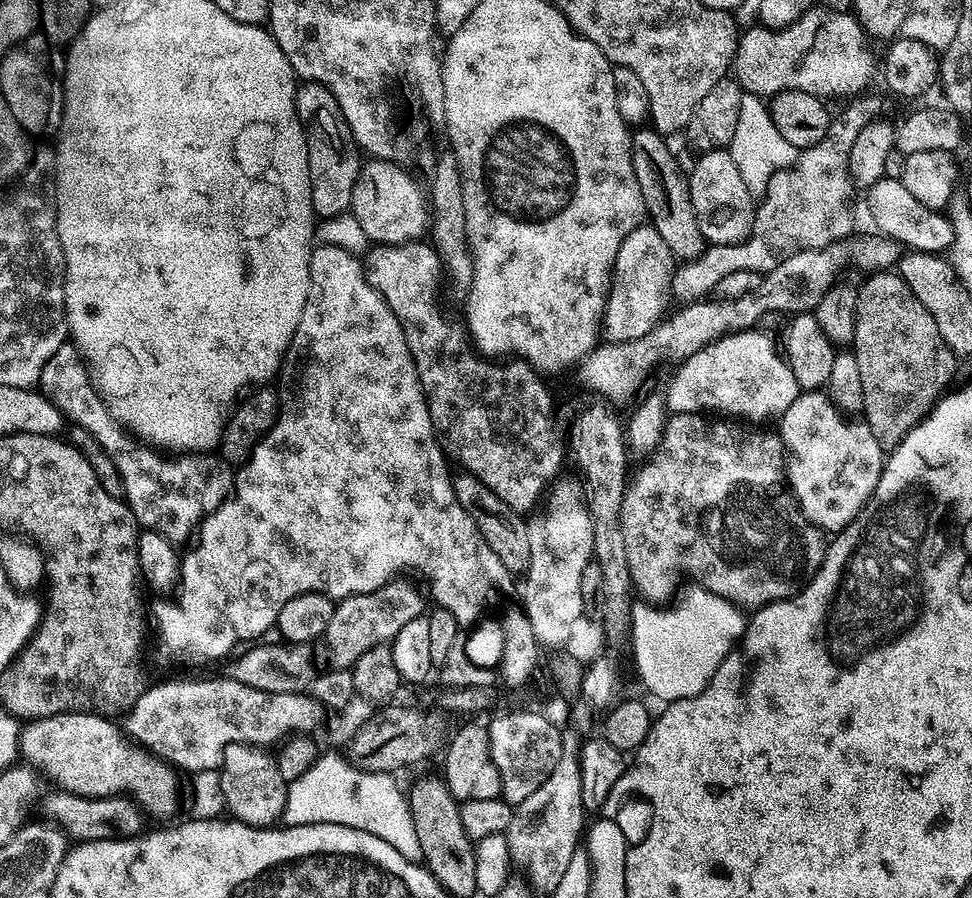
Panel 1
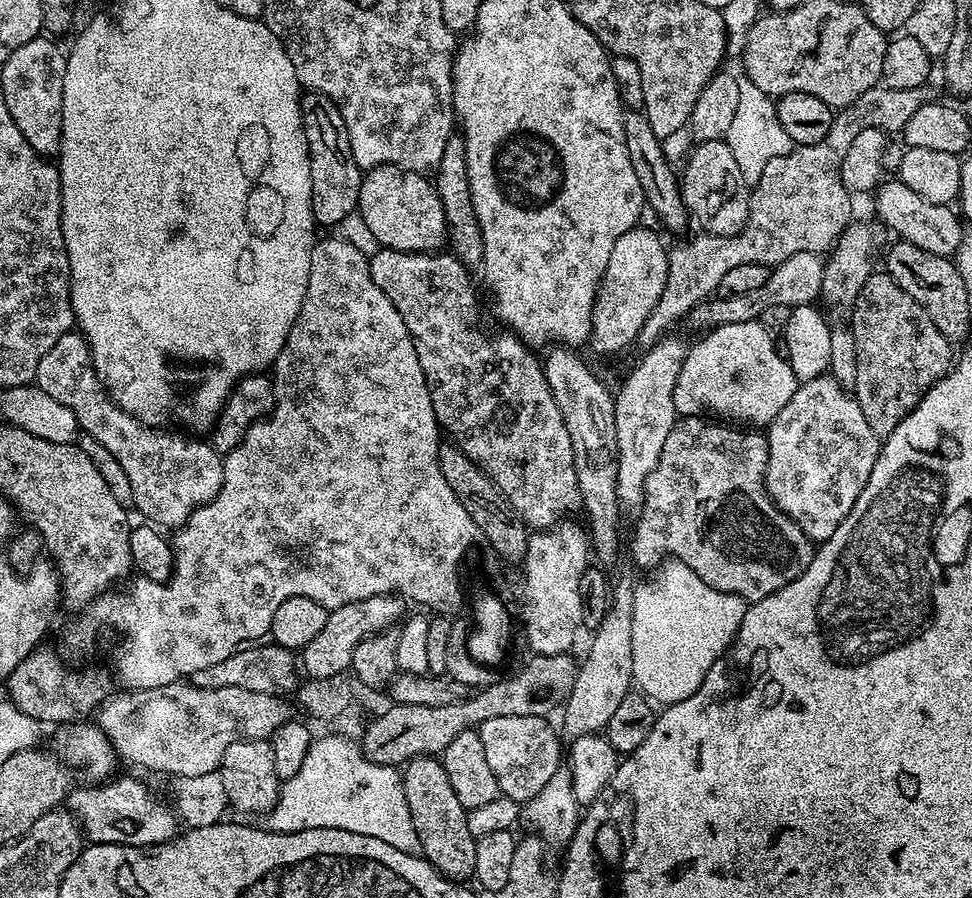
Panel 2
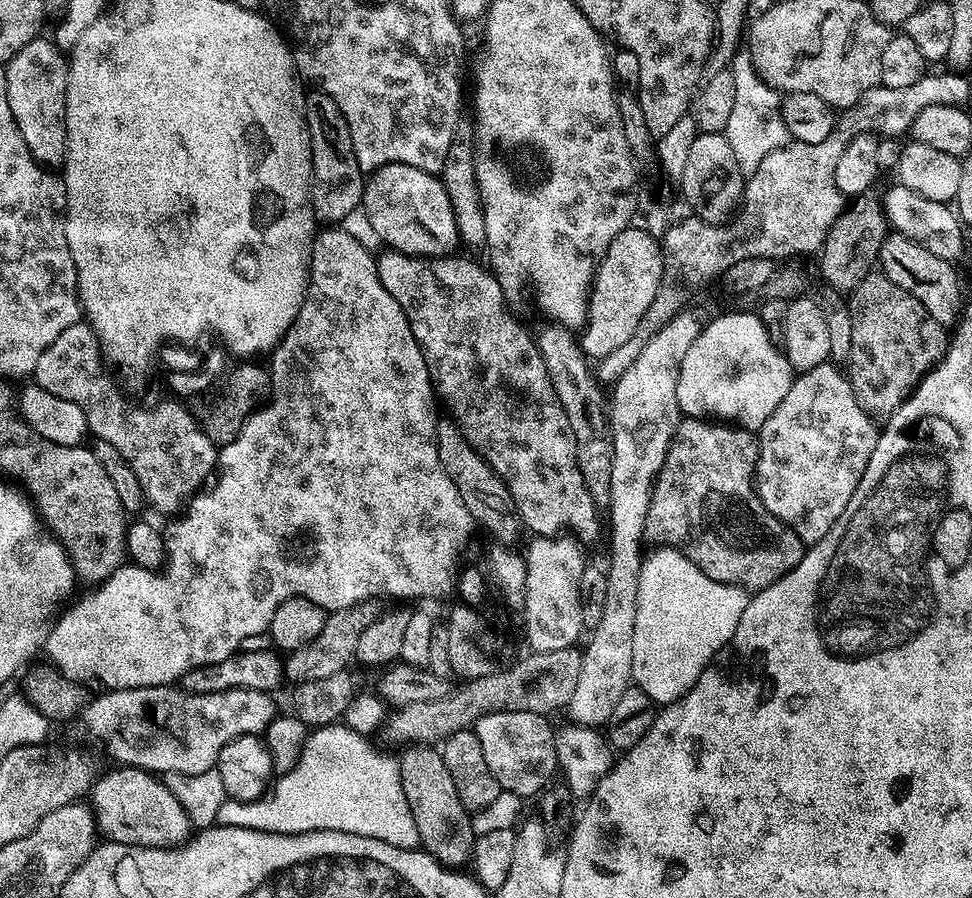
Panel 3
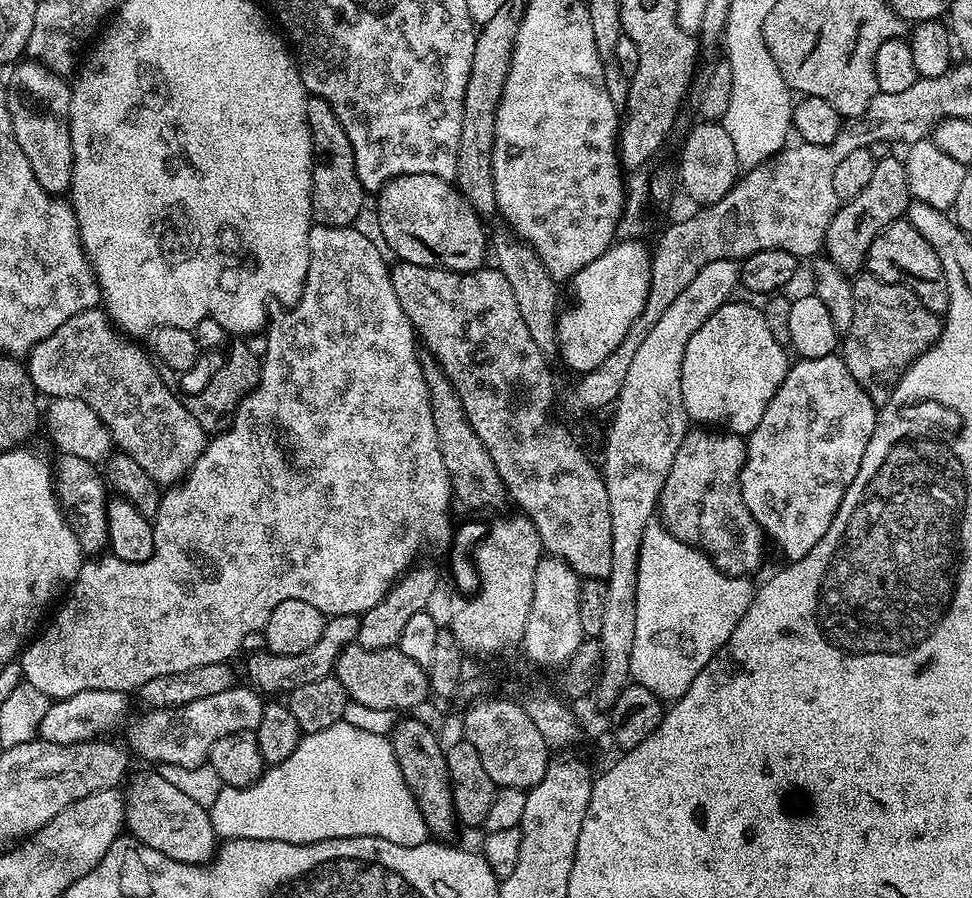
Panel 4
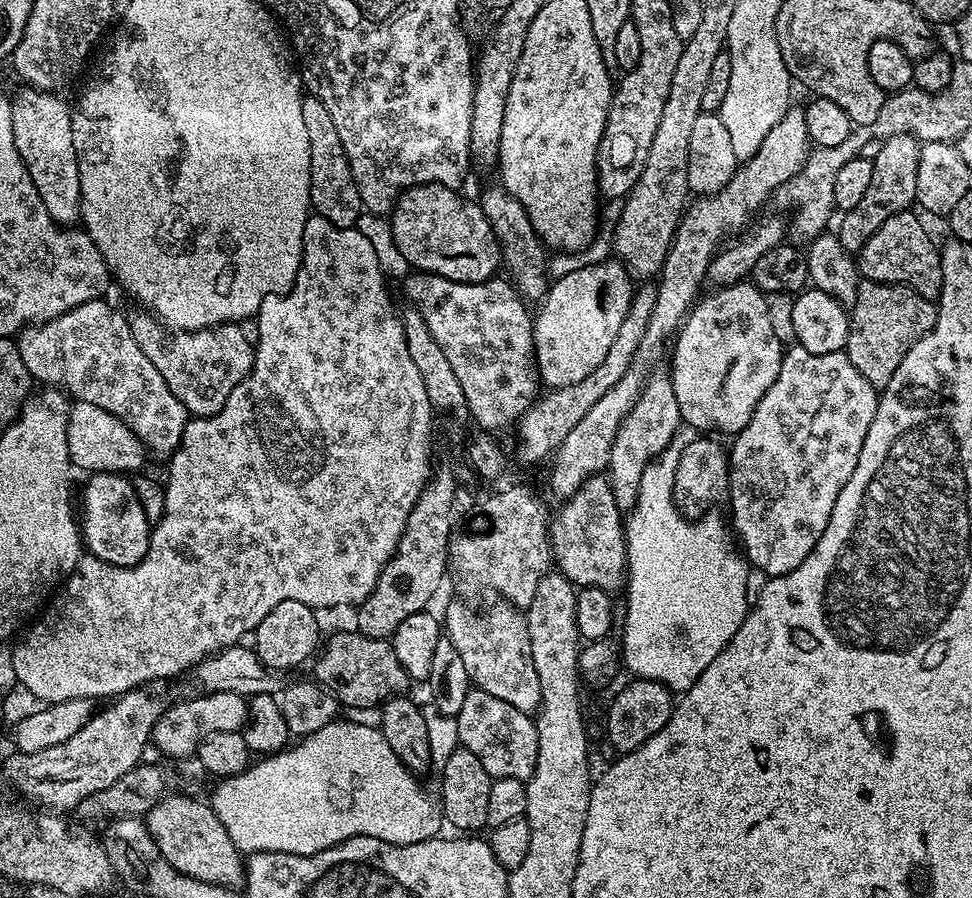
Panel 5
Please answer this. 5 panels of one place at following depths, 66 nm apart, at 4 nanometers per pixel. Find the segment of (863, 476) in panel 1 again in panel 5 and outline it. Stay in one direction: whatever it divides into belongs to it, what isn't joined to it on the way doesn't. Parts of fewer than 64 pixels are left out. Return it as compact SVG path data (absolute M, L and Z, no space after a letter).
M793 343L781 355L774 386L762 394L762 402L758 402L750 422L735 433L733 440L736 441L732 448L730 444L728 452L726 496L732 499L730 524L734 532L736 527L739 547L755 571L757 568L765 572L763 575L768 578L781 576L794 570L794 566L801 564L806 554L814 550L826 530L826 522L830 522L842 486L850 482L850 474L854 474L854 466L858 466L858 454L862 454L866 430L870 430L870 422L874 422L877 403L877 388L854 370L847 351L810 354L810 350Z

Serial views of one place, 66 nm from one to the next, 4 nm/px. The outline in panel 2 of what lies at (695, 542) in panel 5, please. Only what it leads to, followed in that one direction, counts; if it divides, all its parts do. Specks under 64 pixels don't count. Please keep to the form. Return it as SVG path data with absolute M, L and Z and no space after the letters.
M665 559L654 575L657 581L637 583L634 588L632 678L649 701L667 706L693 696L710 666L733 647L746 602L741 596L706 586L681 560Z

